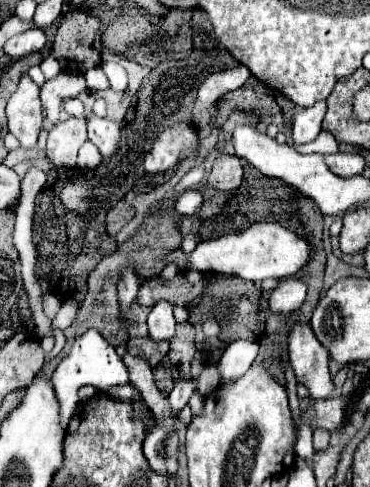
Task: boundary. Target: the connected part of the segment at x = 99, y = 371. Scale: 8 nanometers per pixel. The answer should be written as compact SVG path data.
M94 329L86 331L82 337L78 337L78 341L74 343L70 355L64 357L58 363L58 367L52 375L54 393L56 393L56 399L58 399L58 405L60 405L60 425L66 429L70 417L74 415L74 409L78 407L76 391L82 385L92 385L98 391L108 391L110 387L126 385L126 383L128 383L128 369L126 369L124 361L118 357L116 349L112 345L108 345L98 331L94 331Z

